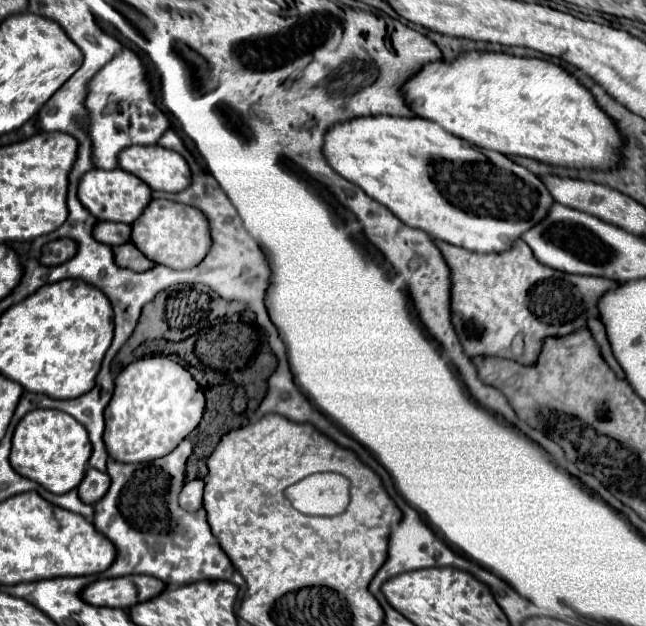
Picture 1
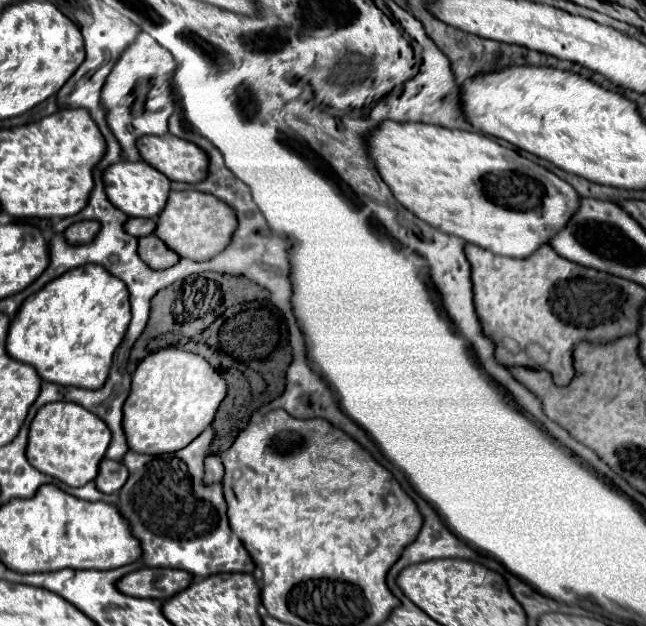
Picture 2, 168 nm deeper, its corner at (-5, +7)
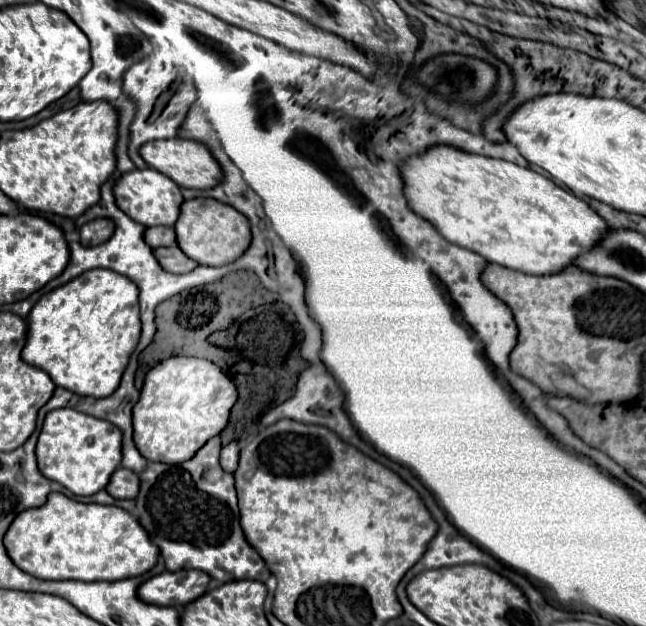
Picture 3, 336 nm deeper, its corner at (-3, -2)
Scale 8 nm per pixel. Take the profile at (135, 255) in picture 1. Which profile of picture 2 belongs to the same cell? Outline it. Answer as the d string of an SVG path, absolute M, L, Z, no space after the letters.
M154 234L138 240L138 256L154 270L170 268L180 260L178 254L172 252L168 246L164 246L164 242L158 240Z

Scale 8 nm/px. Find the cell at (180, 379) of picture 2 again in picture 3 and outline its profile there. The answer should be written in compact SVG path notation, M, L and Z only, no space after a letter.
M170 357L148 371L138 403L134 405L134 443L148 461L184 463L214 435L218 435L230 417L230 409L238 399L232 379L212 361L198 357Z

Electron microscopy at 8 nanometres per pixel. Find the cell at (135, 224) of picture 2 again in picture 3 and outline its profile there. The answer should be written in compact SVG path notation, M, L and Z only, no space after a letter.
M148 227L148 229L146 229L146 243L148 243L152 249L174 245L174 243L176 243L174 227Z

